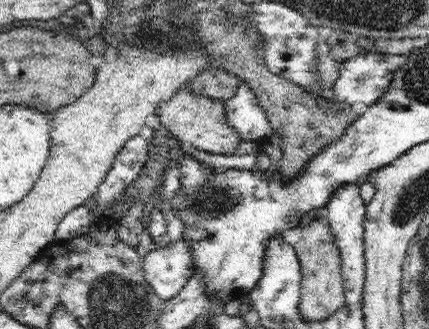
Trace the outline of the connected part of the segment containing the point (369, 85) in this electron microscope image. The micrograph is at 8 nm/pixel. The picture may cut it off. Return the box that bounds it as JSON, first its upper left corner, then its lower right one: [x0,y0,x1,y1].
[334,52,406,105]

